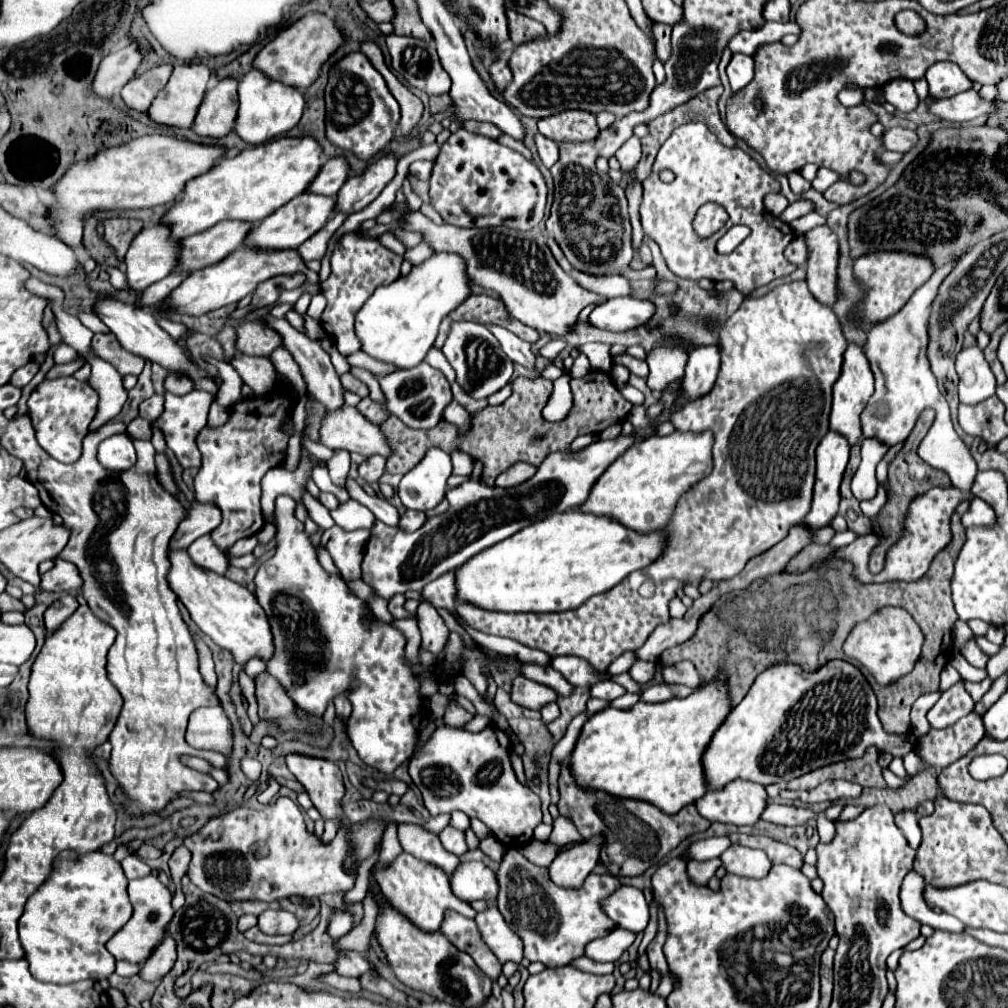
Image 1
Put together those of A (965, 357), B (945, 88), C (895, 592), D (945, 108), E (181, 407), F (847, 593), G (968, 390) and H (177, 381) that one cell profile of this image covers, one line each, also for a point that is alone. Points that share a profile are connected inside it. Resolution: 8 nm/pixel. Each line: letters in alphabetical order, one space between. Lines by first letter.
A G
B
C F
D
E
H

